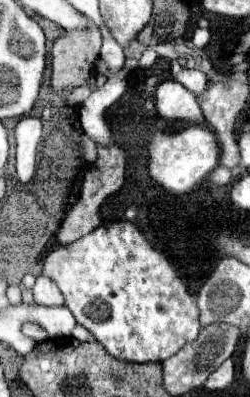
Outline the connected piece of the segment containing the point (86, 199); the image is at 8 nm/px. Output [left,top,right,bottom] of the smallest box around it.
[57,147,127,245]

